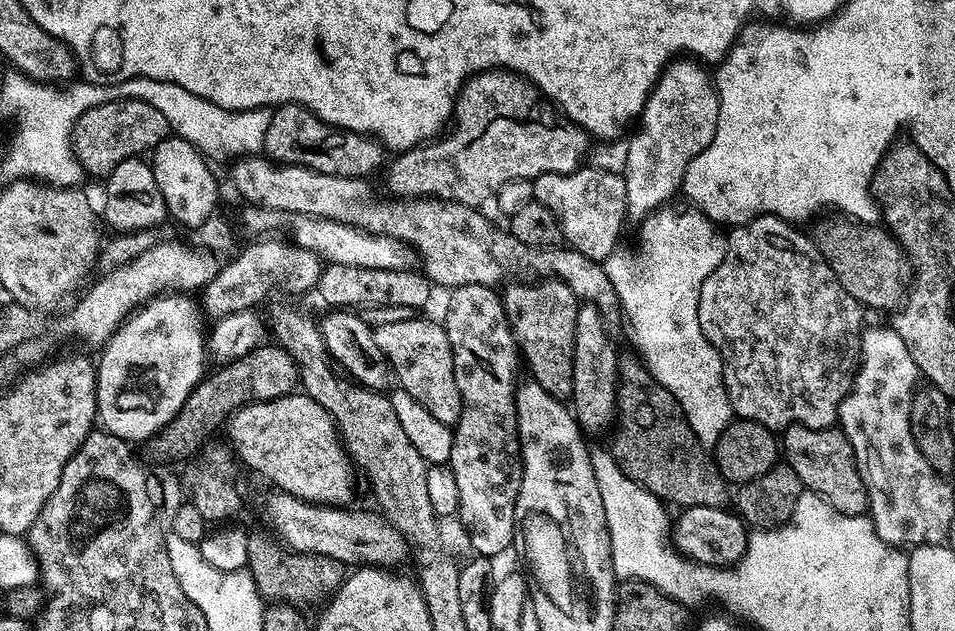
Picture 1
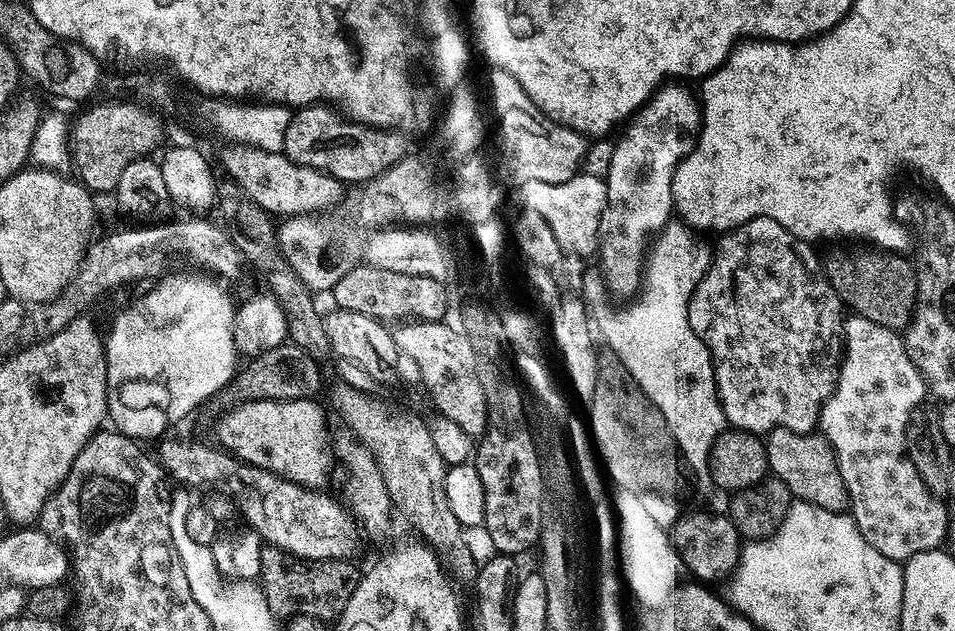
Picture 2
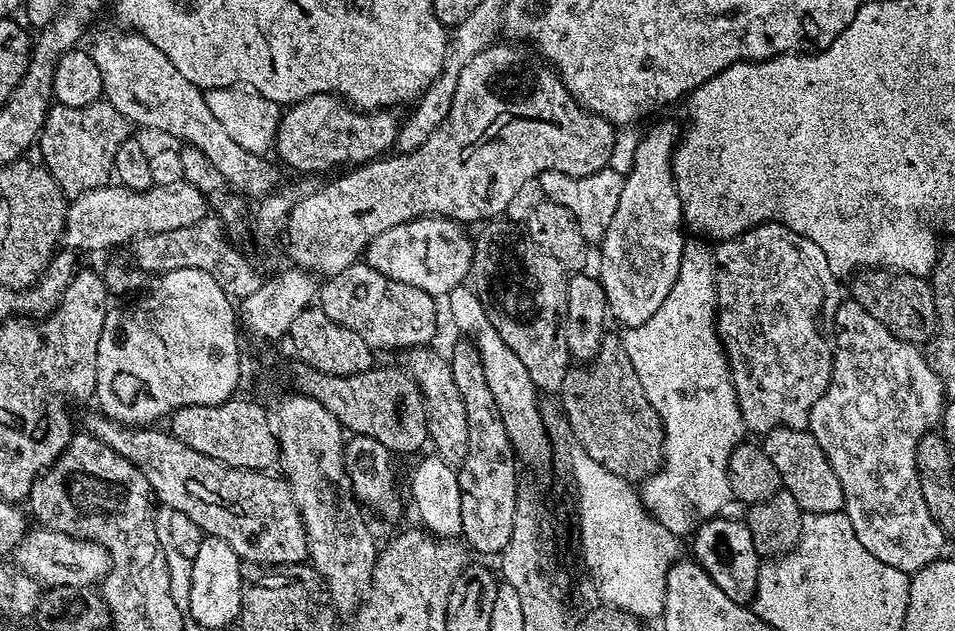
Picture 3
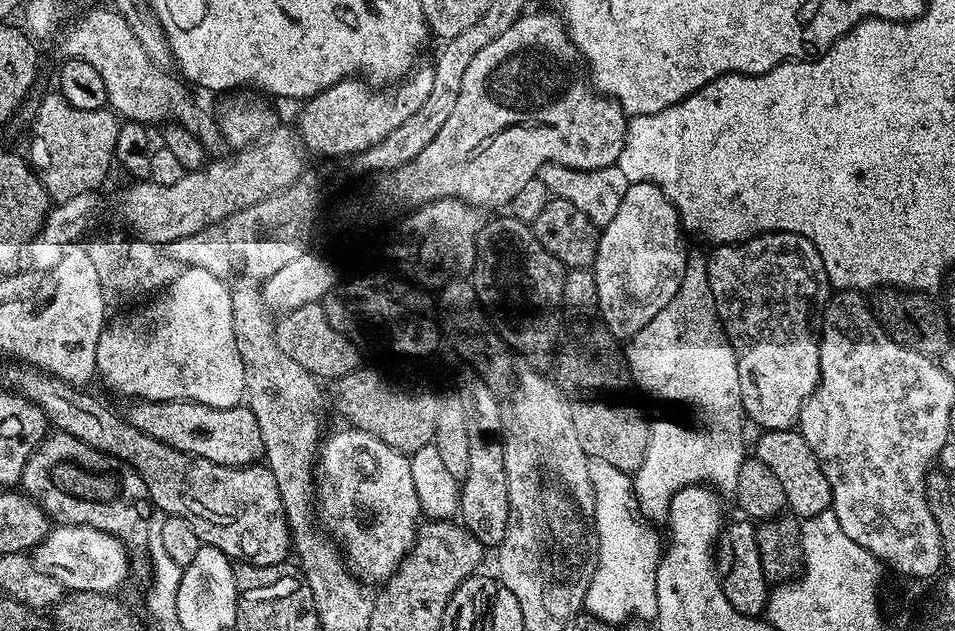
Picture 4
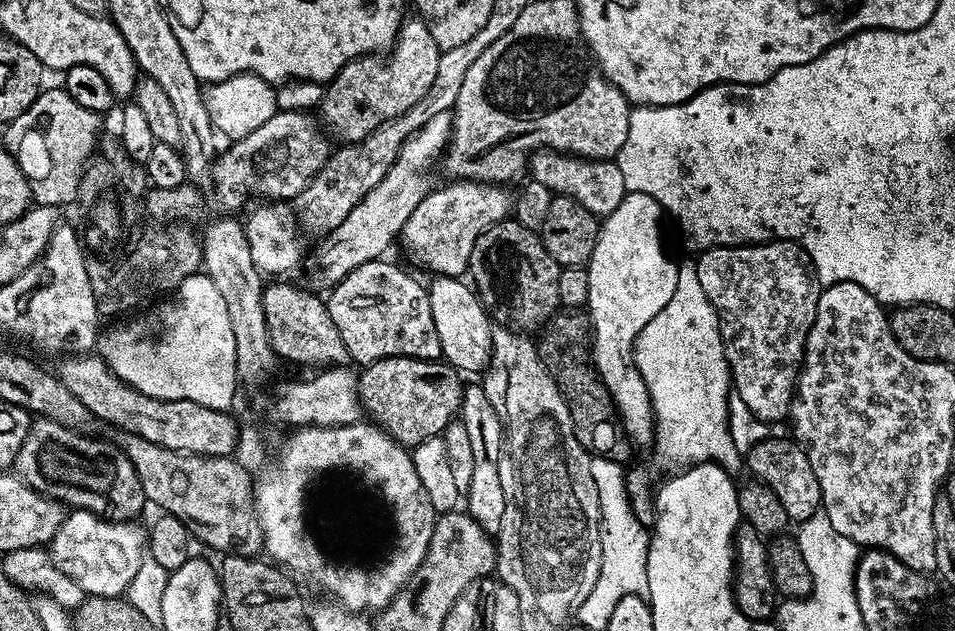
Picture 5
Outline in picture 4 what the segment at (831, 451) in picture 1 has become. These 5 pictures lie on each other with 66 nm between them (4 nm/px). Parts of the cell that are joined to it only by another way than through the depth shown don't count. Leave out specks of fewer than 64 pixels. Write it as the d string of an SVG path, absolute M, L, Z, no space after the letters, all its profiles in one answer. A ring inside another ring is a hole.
M764 430L756 440L755 459L766 462L766 466L774 472L778 482L782 482L784 503L791 515L801 521L814 518L818 514L829 511L832 506L830 482L826 482L826 474L822 474L822 466L818 466L818 458L814 458L814 450L802 438L798 430Z

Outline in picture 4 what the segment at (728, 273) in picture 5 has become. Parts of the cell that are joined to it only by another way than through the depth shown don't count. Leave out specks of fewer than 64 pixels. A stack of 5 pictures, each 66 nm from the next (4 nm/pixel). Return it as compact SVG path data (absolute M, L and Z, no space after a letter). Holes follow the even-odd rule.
M763 232L761 236L754 236L751 240L745 240L738 244L722 244L711 249L712 256L707 257L708 281L712 297L716 303L716 312L720 315L720 324L724 327L724 336L730 342L730 346L736 355L738 366L738 382L740 383L740 404L744 407L745 417L757 424L757 429L773 432L774 430L792 430L800 423L800 411L816 389L820 381L820 338L818 335L817 321L812 321L812 312L819 313L830 299L830 285L828 275L824 269L822 258L818 250L807 240L798 234L789 232Z

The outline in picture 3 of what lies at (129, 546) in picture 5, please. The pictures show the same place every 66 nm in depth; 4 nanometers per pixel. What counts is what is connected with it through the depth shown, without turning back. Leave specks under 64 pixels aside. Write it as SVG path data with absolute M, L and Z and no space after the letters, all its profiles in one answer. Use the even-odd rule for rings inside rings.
M39 526L25 532L22 542L18 542L14 553L14 563L30 578L49 588L58 586L87 588L99 585L112 566L108 551L102 545Z

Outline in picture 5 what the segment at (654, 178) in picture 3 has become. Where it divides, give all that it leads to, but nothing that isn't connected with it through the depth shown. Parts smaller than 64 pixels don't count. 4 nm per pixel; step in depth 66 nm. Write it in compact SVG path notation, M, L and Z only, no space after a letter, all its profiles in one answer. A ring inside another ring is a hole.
M625 191L622 202L618 202L618 210L603 217L599 225L596 245L593 246L592 256L586 265L589 274L586 319L590 325L592 365L610 394L616 415L624 428L624 435L636 446L653 443L656 418L652 414L652 403L648 397L646 382L642 382L642 374L636 369L636 359L632 356L632 349L636 347L636 339L642 326L646 326L646 322L650 322L650 318L654 318L654 314L658 314L658 310L664 308L664 302L672 297L672 289L678 286L680 269L677 257L672 257L668 253L667 246L664 245L660 216L662 217L660 203L650 198L650 194Z

